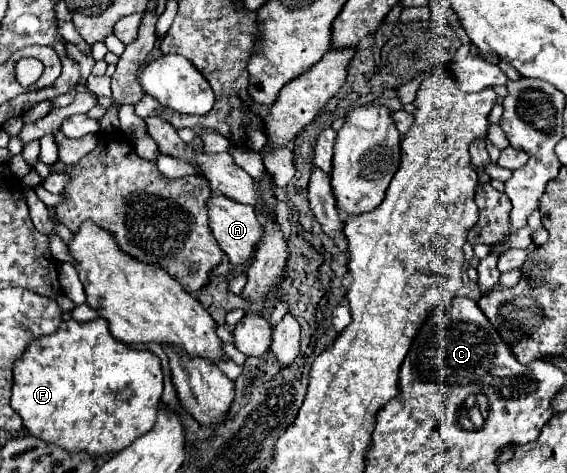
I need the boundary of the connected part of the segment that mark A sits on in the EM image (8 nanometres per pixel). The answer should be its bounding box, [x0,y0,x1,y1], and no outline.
[206,194,262,264]

